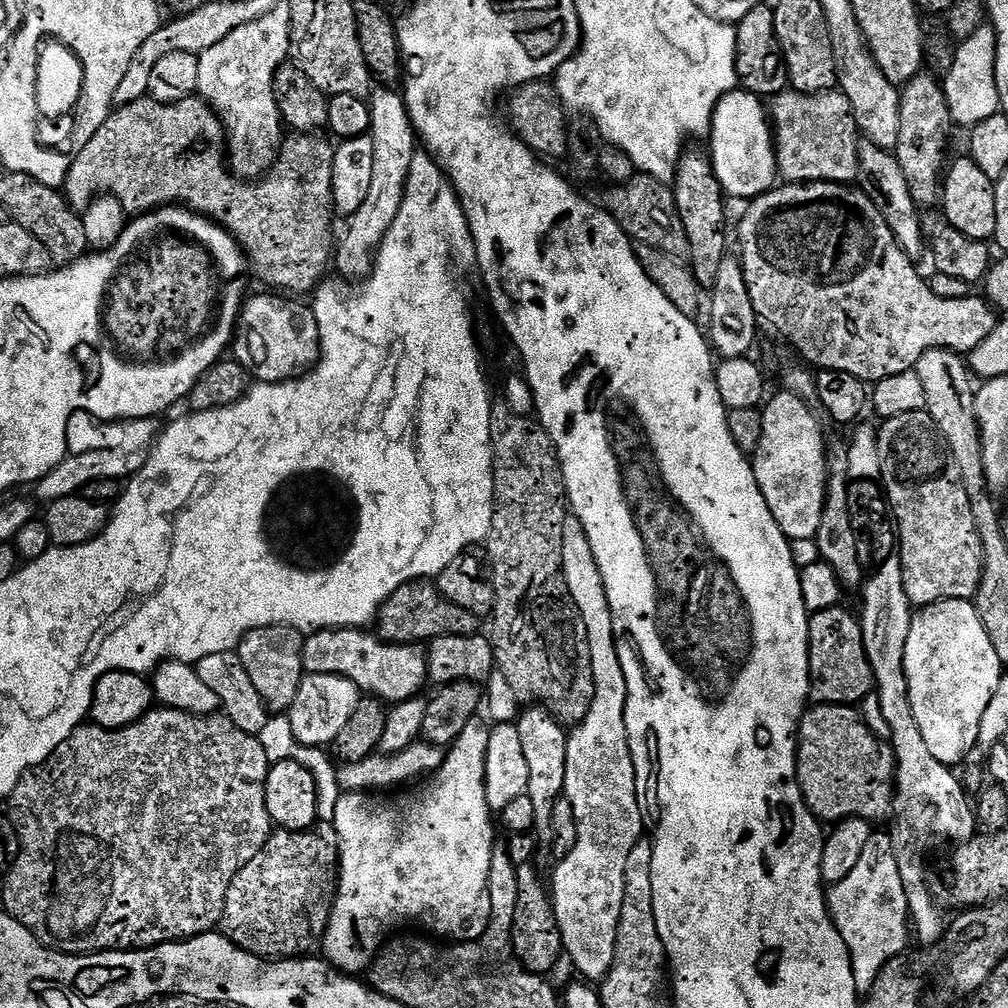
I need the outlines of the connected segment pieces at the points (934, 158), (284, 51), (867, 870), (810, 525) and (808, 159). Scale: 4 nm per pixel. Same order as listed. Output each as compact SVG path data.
M921 74L900 88L898 142L894 155L910 186L910 198L921 210L937 207L942 196L942 177L948 156L948 131L953 131L952 115L946 102L944 85L939 79Z
M282 2L270 14L238 26L218 46L210 46L199 55L196 92L224 126L231 175L245 182L255 182L272 171L286 136L278 102L274 102L274 74L289 59L291 29L290 3Z
M873 831L870 842L866 842L866 850L862 850L862 858L858 858L858 866L854 866L842 882L827 889L826 899L834 926L838 934L842 934L842 942L846 942L846 950L850 950L856 987L867 990L891 960L909 951L910 917L906 886L902 886L892 837L887 831Z
M777 392L777 396L762 408L762 442L751 457L754 478L758 478L770 514L774 514L789 541L811 541L818 530L818 522L822 522L824 490L828 482L826 435L809 405L793 392Z
M785 90L771 97L770 123L776 141L776 171L781 181L851 185L859 177L858 150L862 137L843 92L806 94Z

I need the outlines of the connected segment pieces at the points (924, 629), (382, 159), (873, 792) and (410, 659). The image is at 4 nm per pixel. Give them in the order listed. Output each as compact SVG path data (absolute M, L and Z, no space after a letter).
M939 600L923 605L912 617L910 638L906 638L904 669L908 679L910 706L930 754L934 754L938 762L957 766L968 755L973 755L978 742L978 726L982 726L982 713L986 711L990 698L994 698L994 690L998 690L1002 675L1002 665L994 650L994 642L990 642L990 634L986 634L986 626L982 626L975 603L972 600Z
M388 86L373 87L370 92L368 109L370 110L370 171L366 198L362 202L362 206L358 206L358 210L347 217L348 229L345 230L341 240L339 237L334 248L334 268L337 268L344 276L353 276L356 282L363 281L372 272L376 251L380 249L380 243L390 230L404 201L404 187L408 184L410 162L414 162L414 158L418 155L416 129L412 126L408 108L404 105L403 95L399 91Z
M818 704L809 707L800 720L796 738L796 781L808 809L821 822L842 820L887 821L892 811L896 783L896 759L891 743L882 742L868 728L863 715L847 704Z
M323 628L320 632L311 633L304 641L302 650L302 662L305 673L317 676L318 674L330 674L341 676L360 689L361 693L376 696L385 704L391 706L401 704L410 698L421 695L425 690L424 684L428 679L428 653L423 643L419 644L389 644L388 641L380 639L379 635L371 631L359 628Z

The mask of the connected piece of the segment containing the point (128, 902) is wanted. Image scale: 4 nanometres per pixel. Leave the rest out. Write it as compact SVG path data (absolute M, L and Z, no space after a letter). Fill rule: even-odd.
M156 706L139 722L125 728L99 728L94 723L85 723L72 731L70 738L66 738L66 742L62 742L46 762L30 769L6 801L6 814L16 827L20 853L14 866L3 877L3 911L26 926L26 930L34 933L47 948L69 954L143 950L155 948L157 944L183 942L213 931L224 913L230 882L234 882L238 870L242 870L242 866L246 866L246 862L266 846L274 831L264 793L269 767L270 753L261 746L259 739L246 734L246 730L238 730L238 726L223 714L195 716L182 710Z

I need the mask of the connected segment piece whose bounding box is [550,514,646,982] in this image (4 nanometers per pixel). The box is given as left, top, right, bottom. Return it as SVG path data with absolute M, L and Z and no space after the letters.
M571 514L565 515L562 526L562 566L570 598L574 598L578 614L582 614L582 622L586 622L586 638L590 642L590 670L594 672L594 702L590 702L586 718L571 729L568 738L563 796L568 799L570 806L574 806L578 842L574 842L574 850L570 850L570 854L557 863L560 865L550 879L550 895L567 959L572 959L573 966L584 975L581 977L585 981L600 982L612 969L616 953L622 894L626 886L626 858L645 835L646 829L638 806L634 758L626 734L626 674L622 674L622 666L618 662L614 618L606 598L606 586L602 586L602 576L598 574L598 564L594 562L594 552L590 550L590 542L586 542L586 532Z

